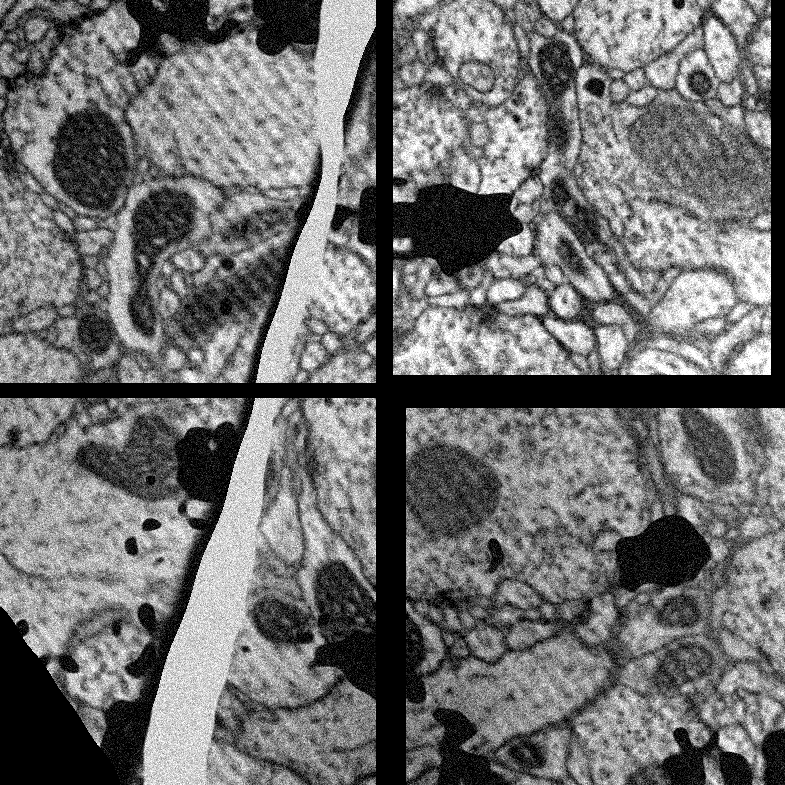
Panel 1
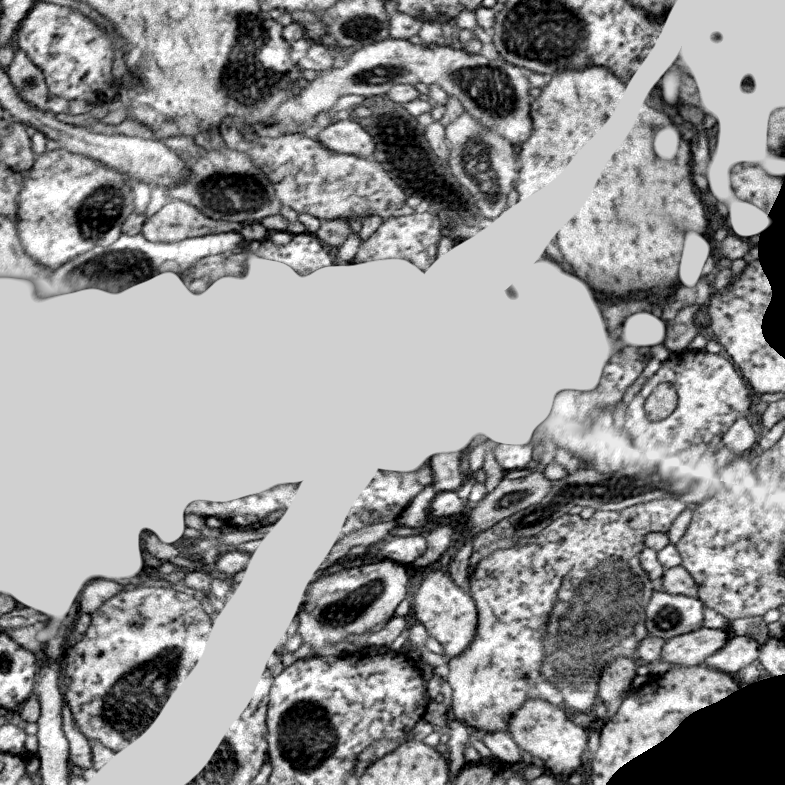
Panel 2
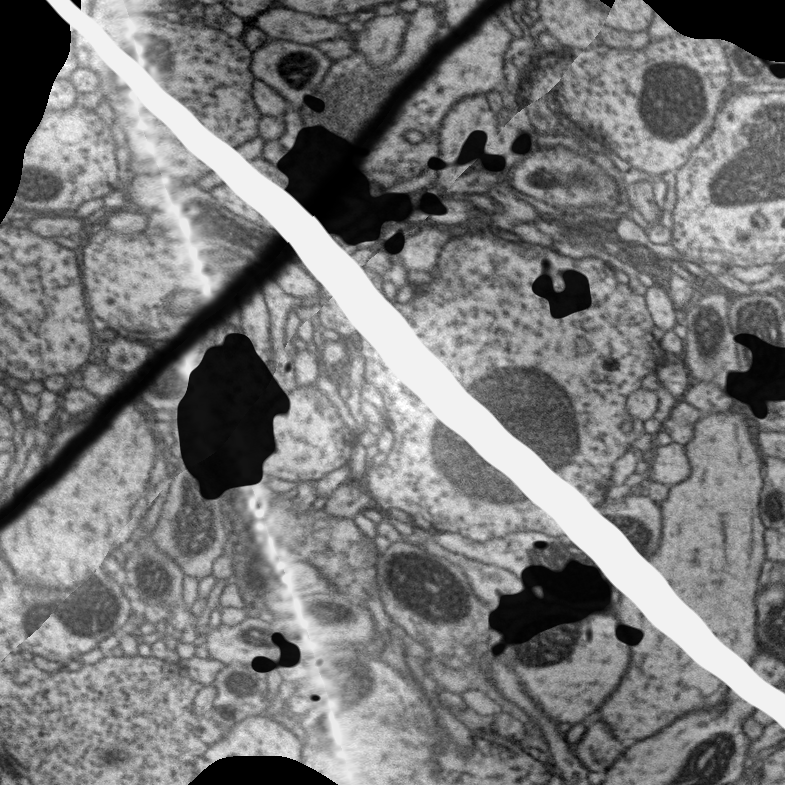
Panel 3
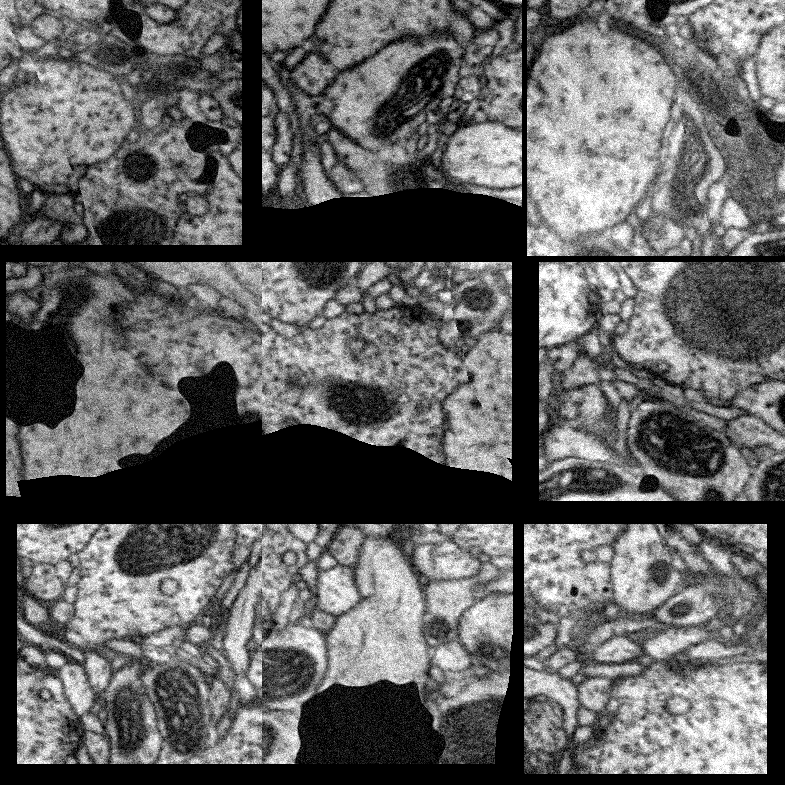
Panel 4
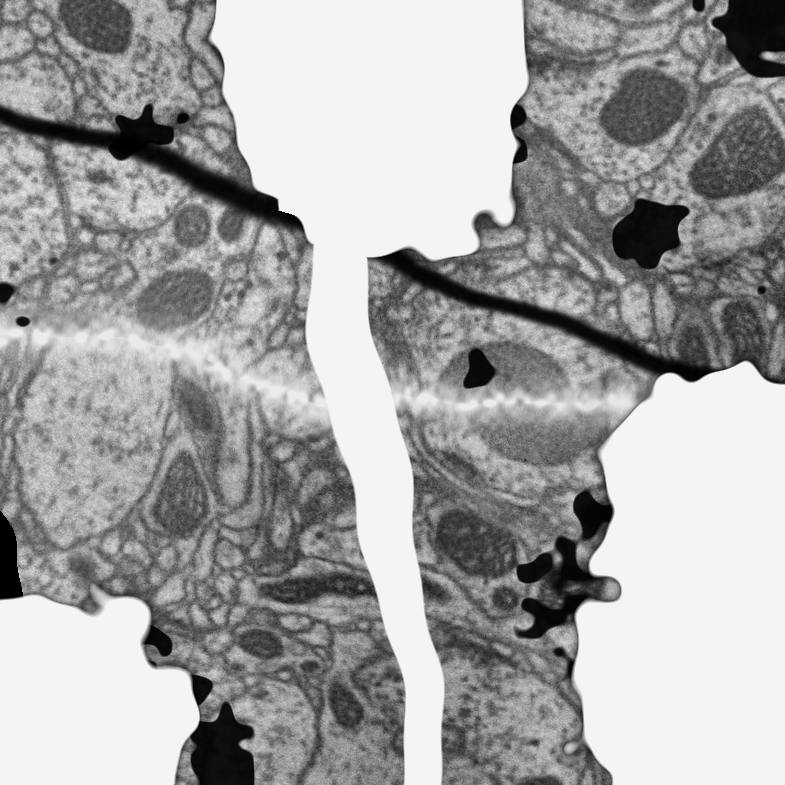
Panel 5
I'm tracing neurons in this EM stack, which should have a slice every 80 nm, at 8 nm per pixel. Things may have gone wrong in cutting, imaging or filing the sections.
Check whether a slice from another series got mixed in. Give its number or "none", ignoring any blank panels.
none

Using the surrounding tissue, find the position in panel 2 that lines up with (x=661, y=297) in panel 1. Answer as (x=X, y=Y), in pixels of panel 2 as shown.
(x=455, y=592)

